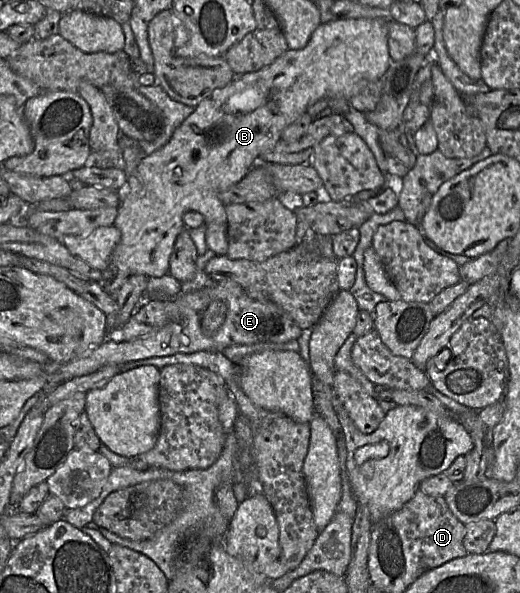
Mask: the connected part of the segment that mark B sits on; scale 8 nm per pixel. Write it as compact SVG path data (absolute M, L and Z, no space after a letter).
M350 18L350 19L336 19L334 21L329 21L329 22L325 22L325 23L321 23L316 30L313 32L308 44L300 50L291 50L288 49L287 51L285 51L283 54L281 54L271 65L266 66L258 71L255 72L250 72L250 73L244 73L241 75L236 75L236 77L225 87L223 88L218 88L216 90L214 90L212 92L212 94L210 96L208 96L207 98L205 98L204 100L202 100L195 108L194 111L181 123L181 125L179 127L177 127L177 129L174 131L173 135L171 136L170 140L160 149L156 150L155 152L148 154L146 156L144 156L144 158L140 161L140 163L138 164L138 166L136 167L136 169L127 176L127 181L125 184L125 190L123 191L123 198L120 202L120 205L118 206L118 214L116 217L116 220L114 222L114 225L120 230L121 232L121 239L119 241L119 243L117 244L117 246L115 247L113 254L111 256L111 264L110 267L111 268L117 268L120 270L124 270L129 272L130 275L135 275L135 274L139 274L139 275L145 275L147 277L161 277L163 275L167 275L169 274L169 267L170 267L170 257L171 254L173 252L173 247L174 247L174 243L176 241L176 238L178 236L178 234L185 229L185 225L183 223L183 215L185 212L187 211L197 211L199 213L201 213L204 216L204 220L205 220L205 225L206 225L206 243L207 243L207 247L208 249L212 250L213 252L215 252L215 254L217 256L223 256L227 254L228 251L228 236L227 236L227 228L228 228L228 222L227 222L227 215L225 212L225 205L221 200L221 194L223 191L225 191L226 189L228 189L229 187L231 187L232 185L236 184L237 182L239 182L246 174L247 172L255 165L259 162L259 157L261 154L266 153L268 151L271 151L275 145L277 144L278 141L281 140L281 135L283 130L290 124L292 124L294 121L296 121L299 117L301 117L303 114L307 113L308 108L313 105L315 102L317 102L320 99L323 98L343 98L346 100L350 100L350 98L352 96L354 96L355 94L357 94L367 83L371 82L371 81L375 81L379 78L382 78L384 76L384 74L386 73L386 71L388 70L390 64L391 64L391 58L389 55L389 49L388 49L388 29L387 29L387 23L388 21L393 21L393 20L386 20L386 19L379 19L379 18Z

